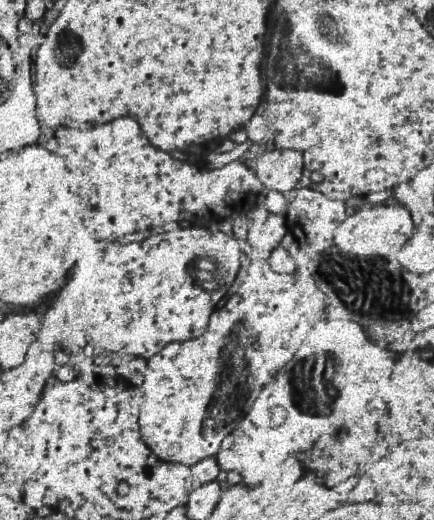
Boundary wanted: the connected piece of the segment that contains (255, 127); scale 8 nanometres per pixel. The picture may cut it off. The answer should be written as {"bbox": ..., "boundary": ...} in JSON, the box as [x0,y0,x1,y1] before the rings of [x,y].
{"bbox":[244,114,266,142],"boundary":[[[254,114],[252,120],[244,126],[250,142],[260,142],[264,136],[264,128],[266,128],[266,124],[264,124],[264,118],[260,114]]]}

